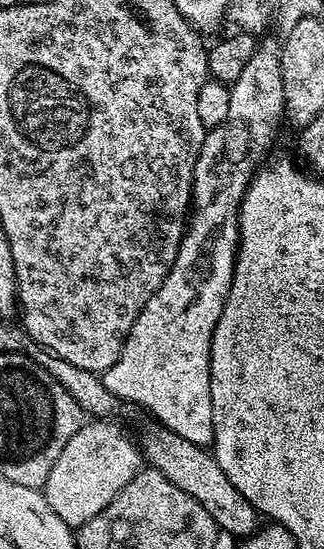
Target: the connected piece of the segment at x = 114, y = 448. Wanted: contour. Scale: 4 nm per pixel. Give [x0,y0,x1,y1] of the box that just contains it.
[43,418,143,530]

